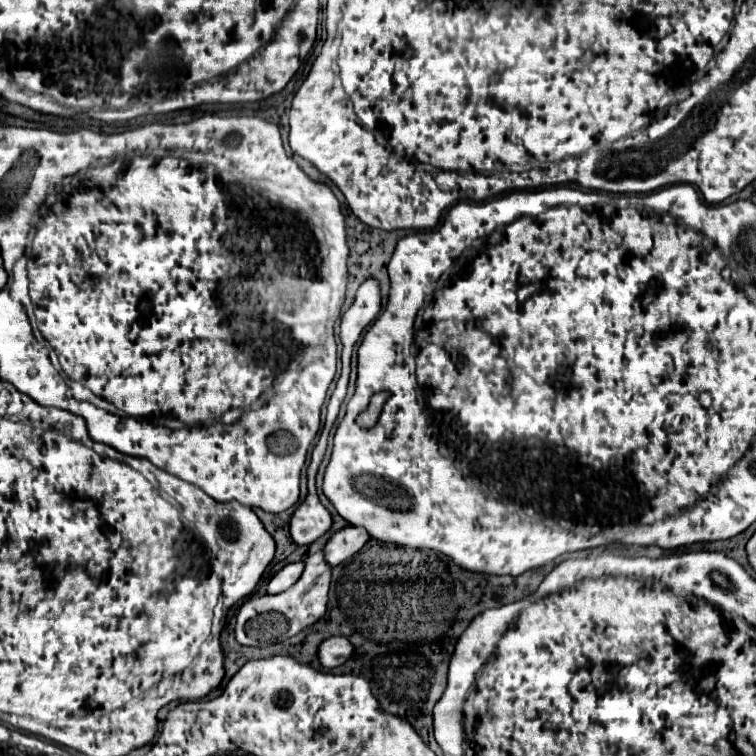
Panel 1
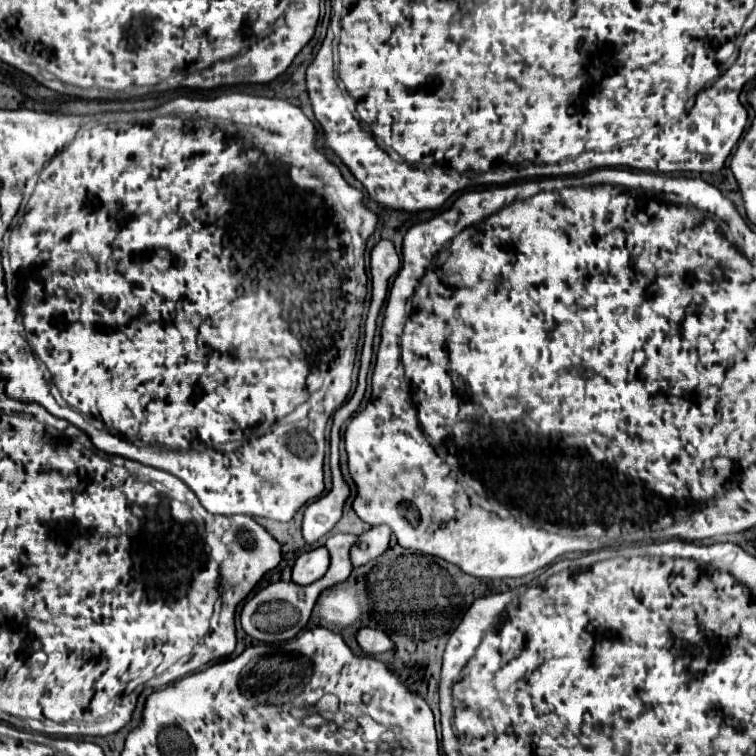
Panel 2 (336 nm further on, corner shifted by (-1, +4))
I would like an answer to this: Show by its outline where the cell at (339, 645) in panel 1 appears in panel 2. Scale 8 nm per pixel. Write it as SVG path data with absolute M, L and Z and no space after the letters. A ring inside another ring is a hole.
M360 628L356 634L356 642L366 654L380 654L392 648L392 640L384 632L372 628Z

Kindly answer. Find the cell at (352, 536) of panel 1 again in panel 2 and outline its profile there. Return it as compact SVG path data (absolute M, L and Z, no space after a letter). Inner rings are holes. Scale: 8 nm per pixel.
M374 526L368 532L360 534L356 544L350 550L352 566L362 566L368 560L374 560L388 548L390 540L390 528L388 526Z

